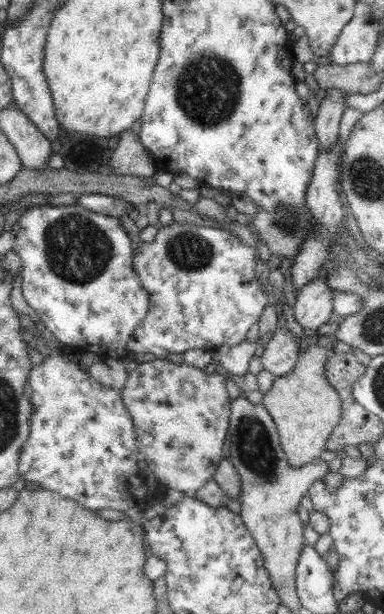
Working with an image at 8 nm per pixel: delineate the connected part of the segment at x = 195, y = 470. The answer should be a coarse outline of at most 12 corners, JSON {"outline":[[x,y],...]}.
{"outline":[[174,357],[129,368],[120,394],[158,482],[214,477],[229,377]]}

